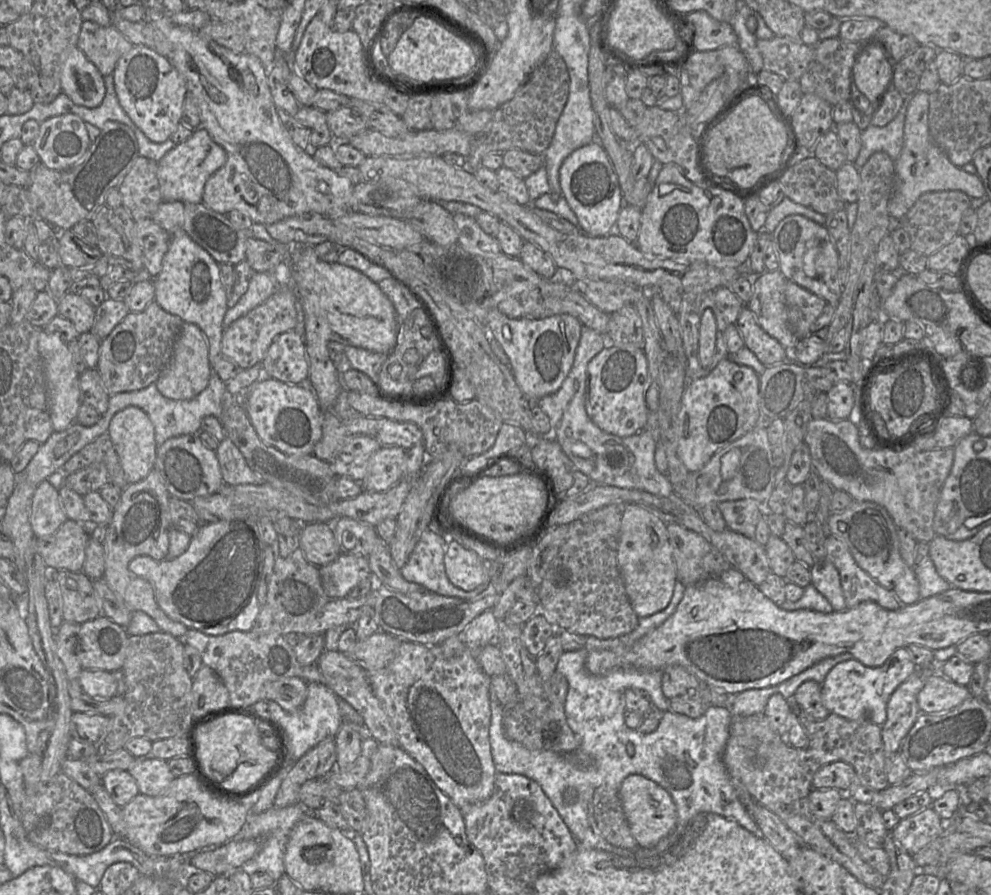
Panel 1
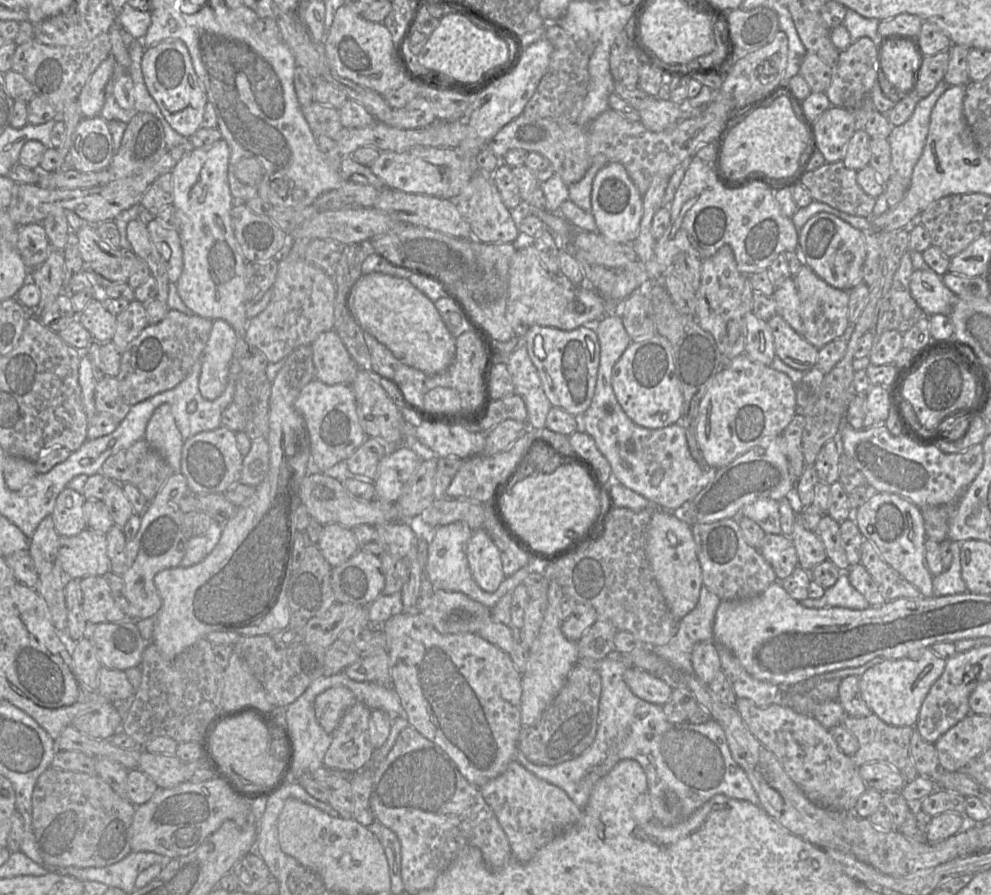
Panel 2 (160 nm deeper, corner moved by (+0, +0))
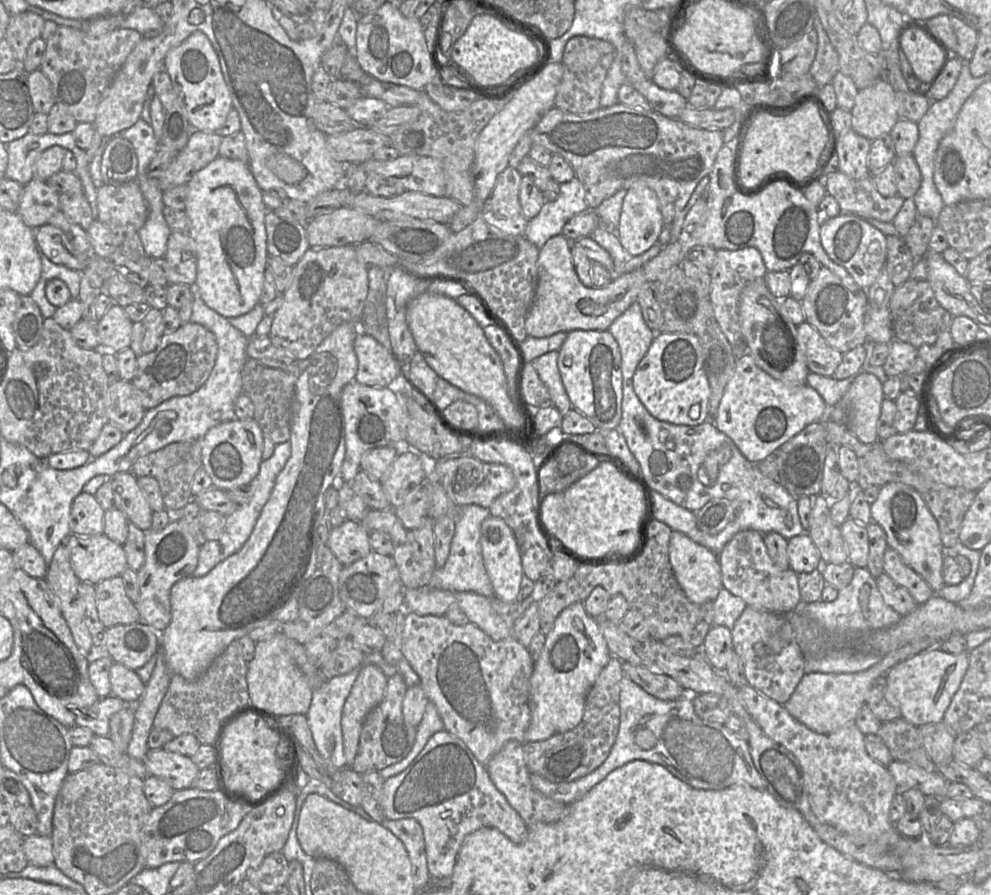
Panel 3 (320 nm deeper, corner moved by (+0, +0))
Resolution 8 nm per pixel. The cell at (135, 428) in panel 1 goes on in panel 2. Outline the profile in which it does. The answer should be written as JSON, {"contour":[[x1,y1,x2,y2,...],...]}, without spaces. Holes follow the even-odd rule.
{"contour":[[168,404,154,411,147,424,144,440,167,461,175,473,179,472,184,439]]}

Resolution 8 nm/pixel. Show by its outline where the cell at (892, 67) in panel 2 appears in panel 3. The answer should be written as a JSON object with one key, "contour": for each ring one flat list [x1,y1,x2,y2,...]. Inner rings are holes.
{"contour":[[920,22,911,24,900,33,898,50,899,59,903,55,913,75,922,82,933,82,949,57,948,51]]}

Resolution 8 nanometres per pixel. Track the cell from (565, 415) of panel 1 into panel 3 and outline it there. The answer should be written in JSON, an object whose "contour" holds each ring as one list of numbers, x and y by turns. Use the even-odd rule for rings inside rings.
{"contour":[[623,379,622,386,624,408,617,430,625,437,628,447,637,461,638,471,646,482,646,488,656,491,676,505,692,512,699,510,712,499,723,498,737,504,737,515,733,522,711,539,719,541,698,544,718,554,731,538,742,530,754,530,761,534,774,532,787,540,807,534,799,517,797,498,781,484,764,476,757,464,748,461,733,441,716,428,712,420,696,426,674,425,660,421,654,418,635,396,632,381]]}

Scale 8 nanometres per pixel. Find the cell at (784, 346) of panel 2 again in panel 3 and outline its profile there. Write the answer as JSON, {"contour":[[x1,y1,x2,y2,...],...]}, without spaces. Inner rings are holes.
{"contour":[[807,322,799,324,798,334,805,344,809,372,832,377,844,353,832,348,819,332]]}

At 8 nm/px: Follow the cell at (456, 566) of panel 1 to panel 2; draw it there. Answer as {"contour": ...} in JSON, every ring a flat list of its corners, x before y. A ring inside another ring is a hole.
{"contour":[[479,529,473,532,466,547,472,576,481,589,495,592,506,578,499,549,488,535]]}

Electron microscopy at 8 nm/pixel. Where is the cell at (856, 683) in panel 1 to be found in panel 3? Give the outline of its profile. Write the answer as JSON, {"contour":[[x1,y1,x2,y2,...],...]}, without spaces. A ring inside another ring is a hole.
{"contour":[[932,647,898,663,883,677,887,689,898,702,901,718,920,726,941,722,969,666,969,651,960,654]]}

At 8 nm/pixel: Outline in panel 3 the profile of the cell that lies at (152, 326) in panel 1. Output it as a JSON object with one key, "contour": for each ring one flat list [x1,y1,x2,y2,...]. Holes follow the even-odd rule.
{"contour":[[182,323,175,332,165,333,152,352,137,358,137,370,131,384,141,405,149,410,173,397,198,391,213,370,217,352,214,335,200,324]]}

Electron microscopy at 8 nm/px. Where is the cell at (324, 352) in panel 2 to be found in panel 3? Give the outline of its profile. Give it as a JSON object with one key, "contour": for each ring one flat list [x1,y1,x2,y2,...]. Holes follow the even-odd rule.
{"contour":[[358,334,354,340,358,369,354,381,376,387,394,387,402,374,402,365,391,350,375,338]]}

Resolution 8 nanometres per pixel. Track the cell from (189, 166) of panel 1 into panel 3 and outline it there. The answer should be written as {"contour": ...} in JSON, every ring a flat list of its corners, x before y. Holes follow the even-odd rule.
{"contour":[[218,157,197,171,187,182,187,197,184,212,188,218,187,234,194,241,197,252,197,274,193,288,197,296,212,310,225,318,234,318,250,312,258,304,265,279,268,253,266,249,265,215,268,211,263,203,263,192,259,188,248,165,239,160]]}

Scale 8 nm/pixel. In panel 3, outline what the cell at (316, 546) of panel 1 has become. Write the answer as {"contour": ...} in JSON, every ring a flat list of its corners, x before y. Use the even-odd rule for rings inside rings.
{"contour":[[346,520,331,529,327,545,338,561,347,566,372,551,369,534,370,530,362,522]]}

